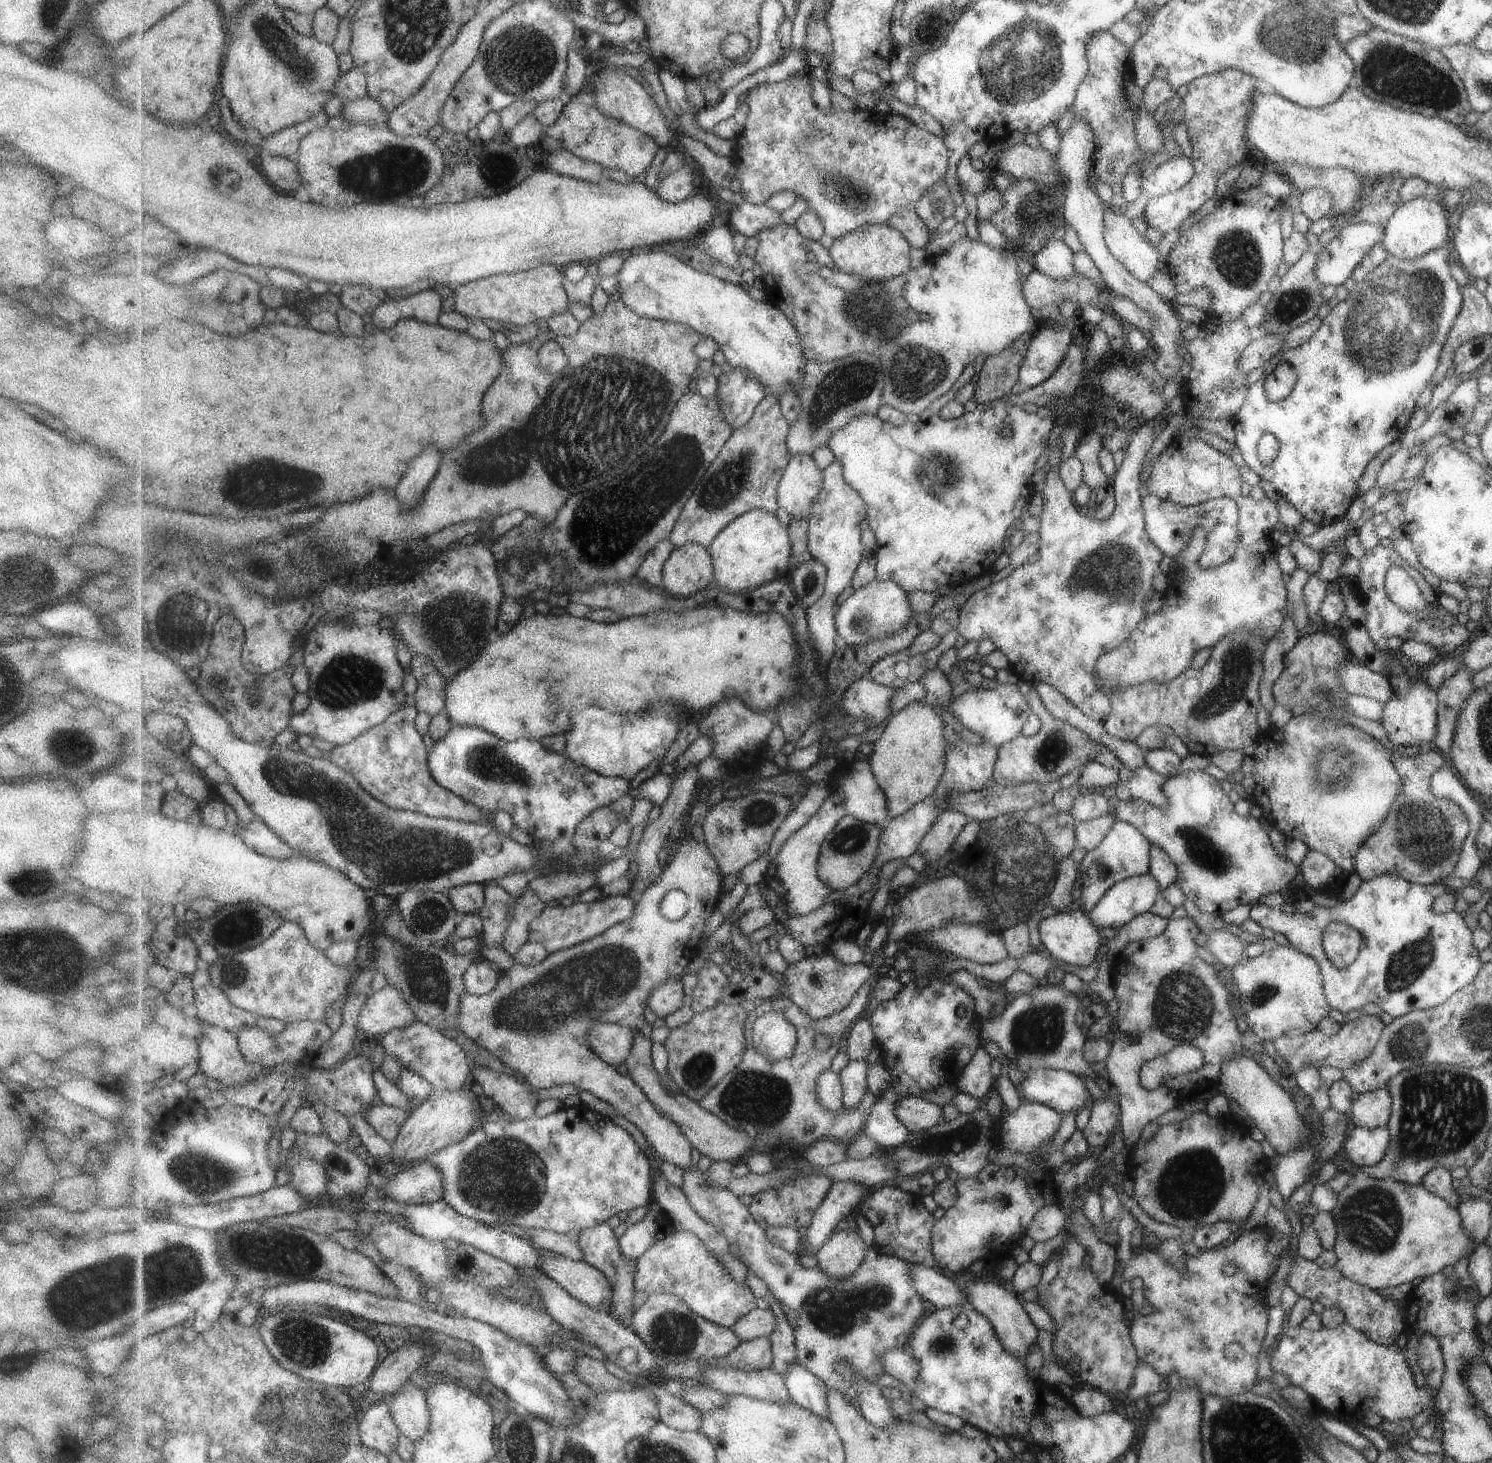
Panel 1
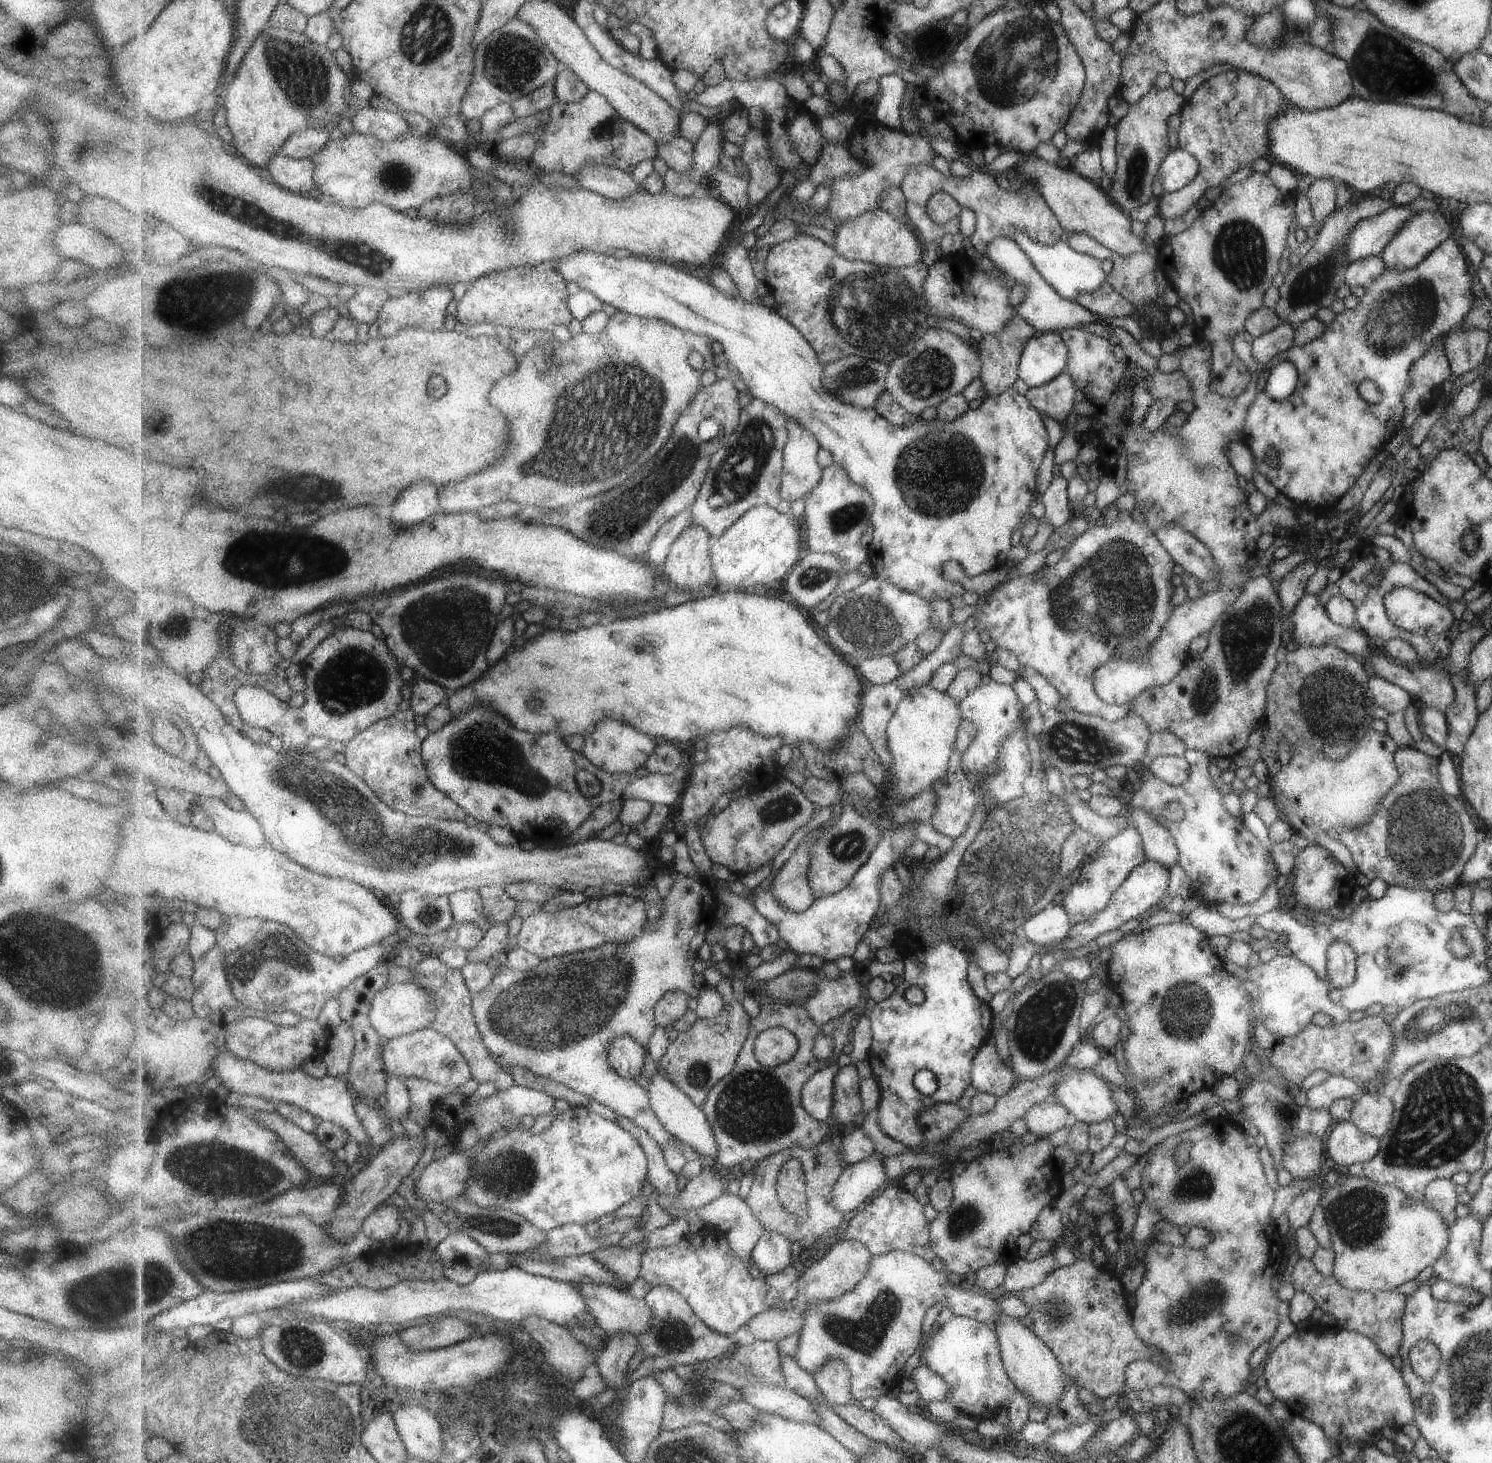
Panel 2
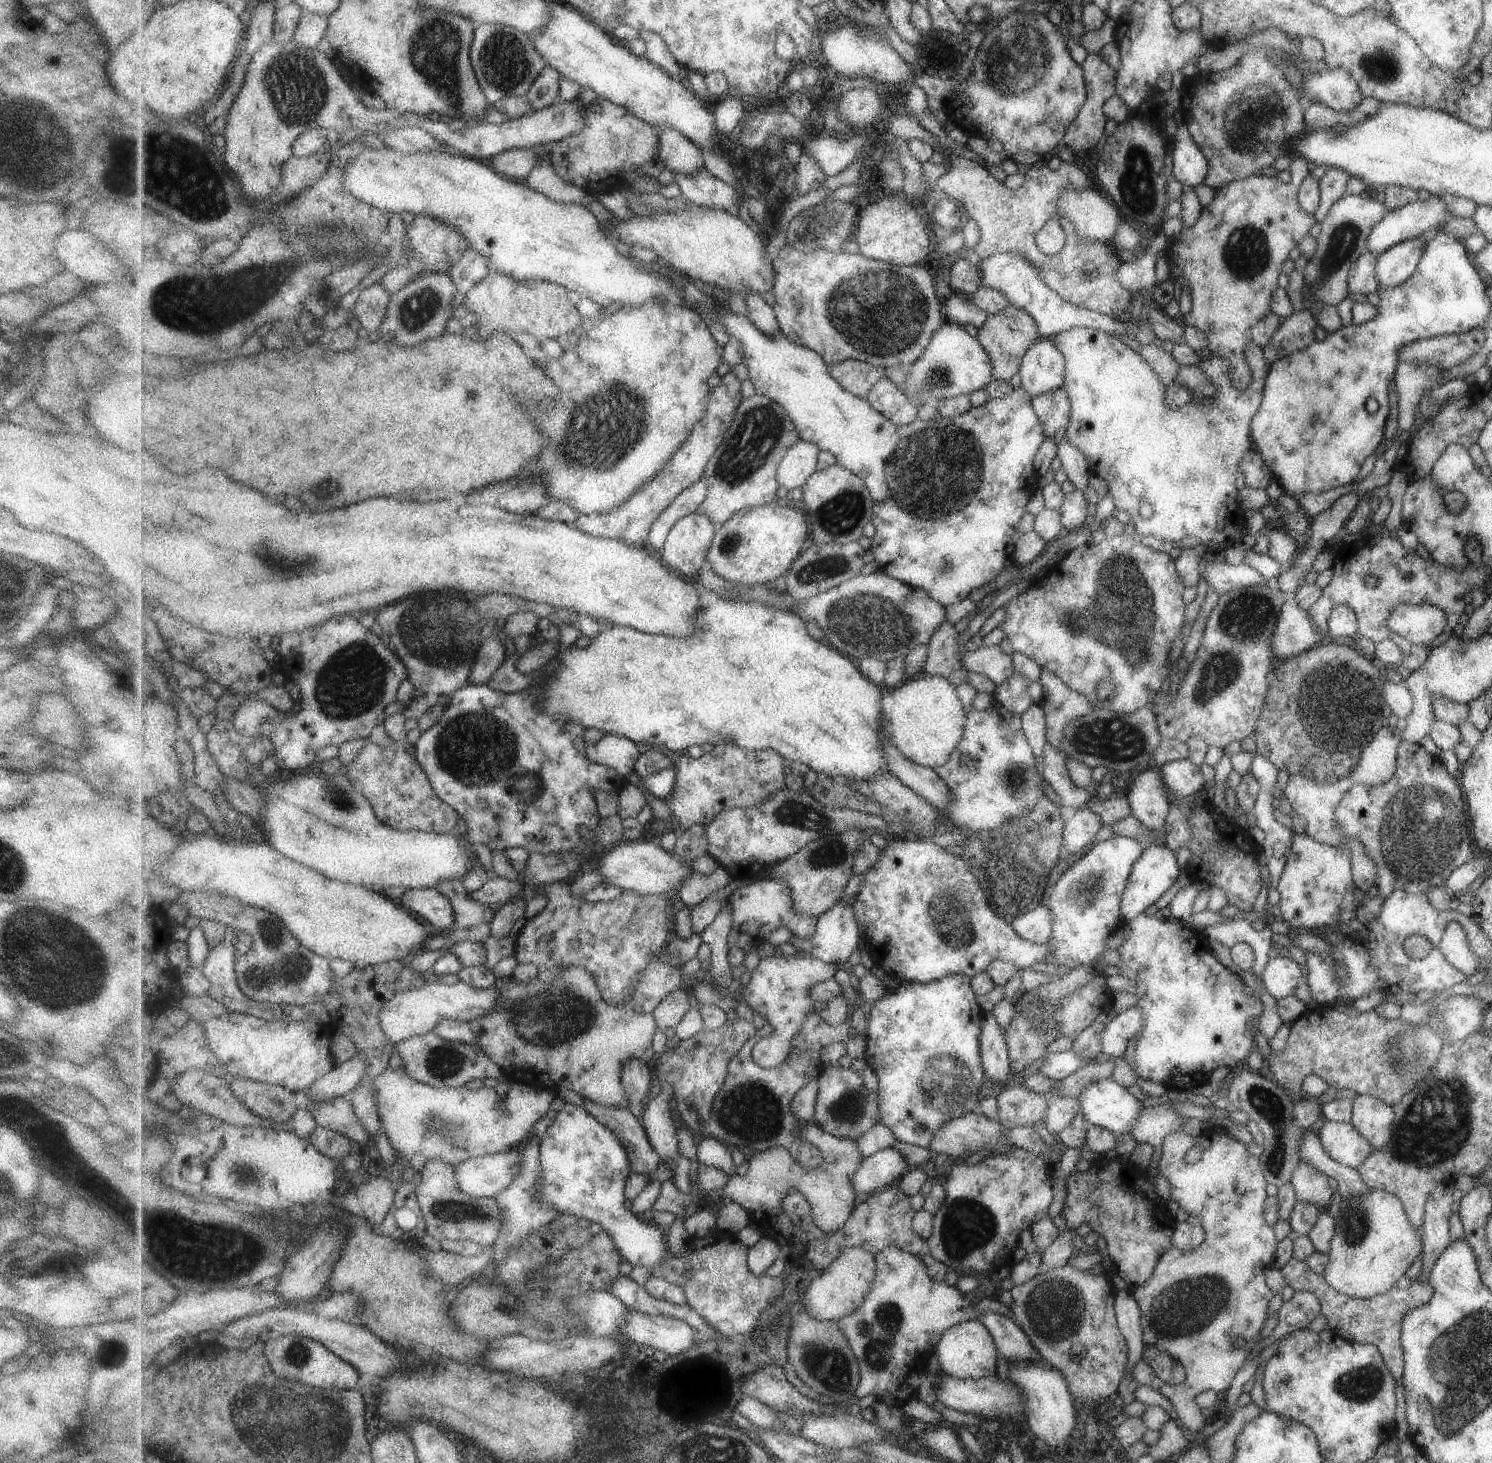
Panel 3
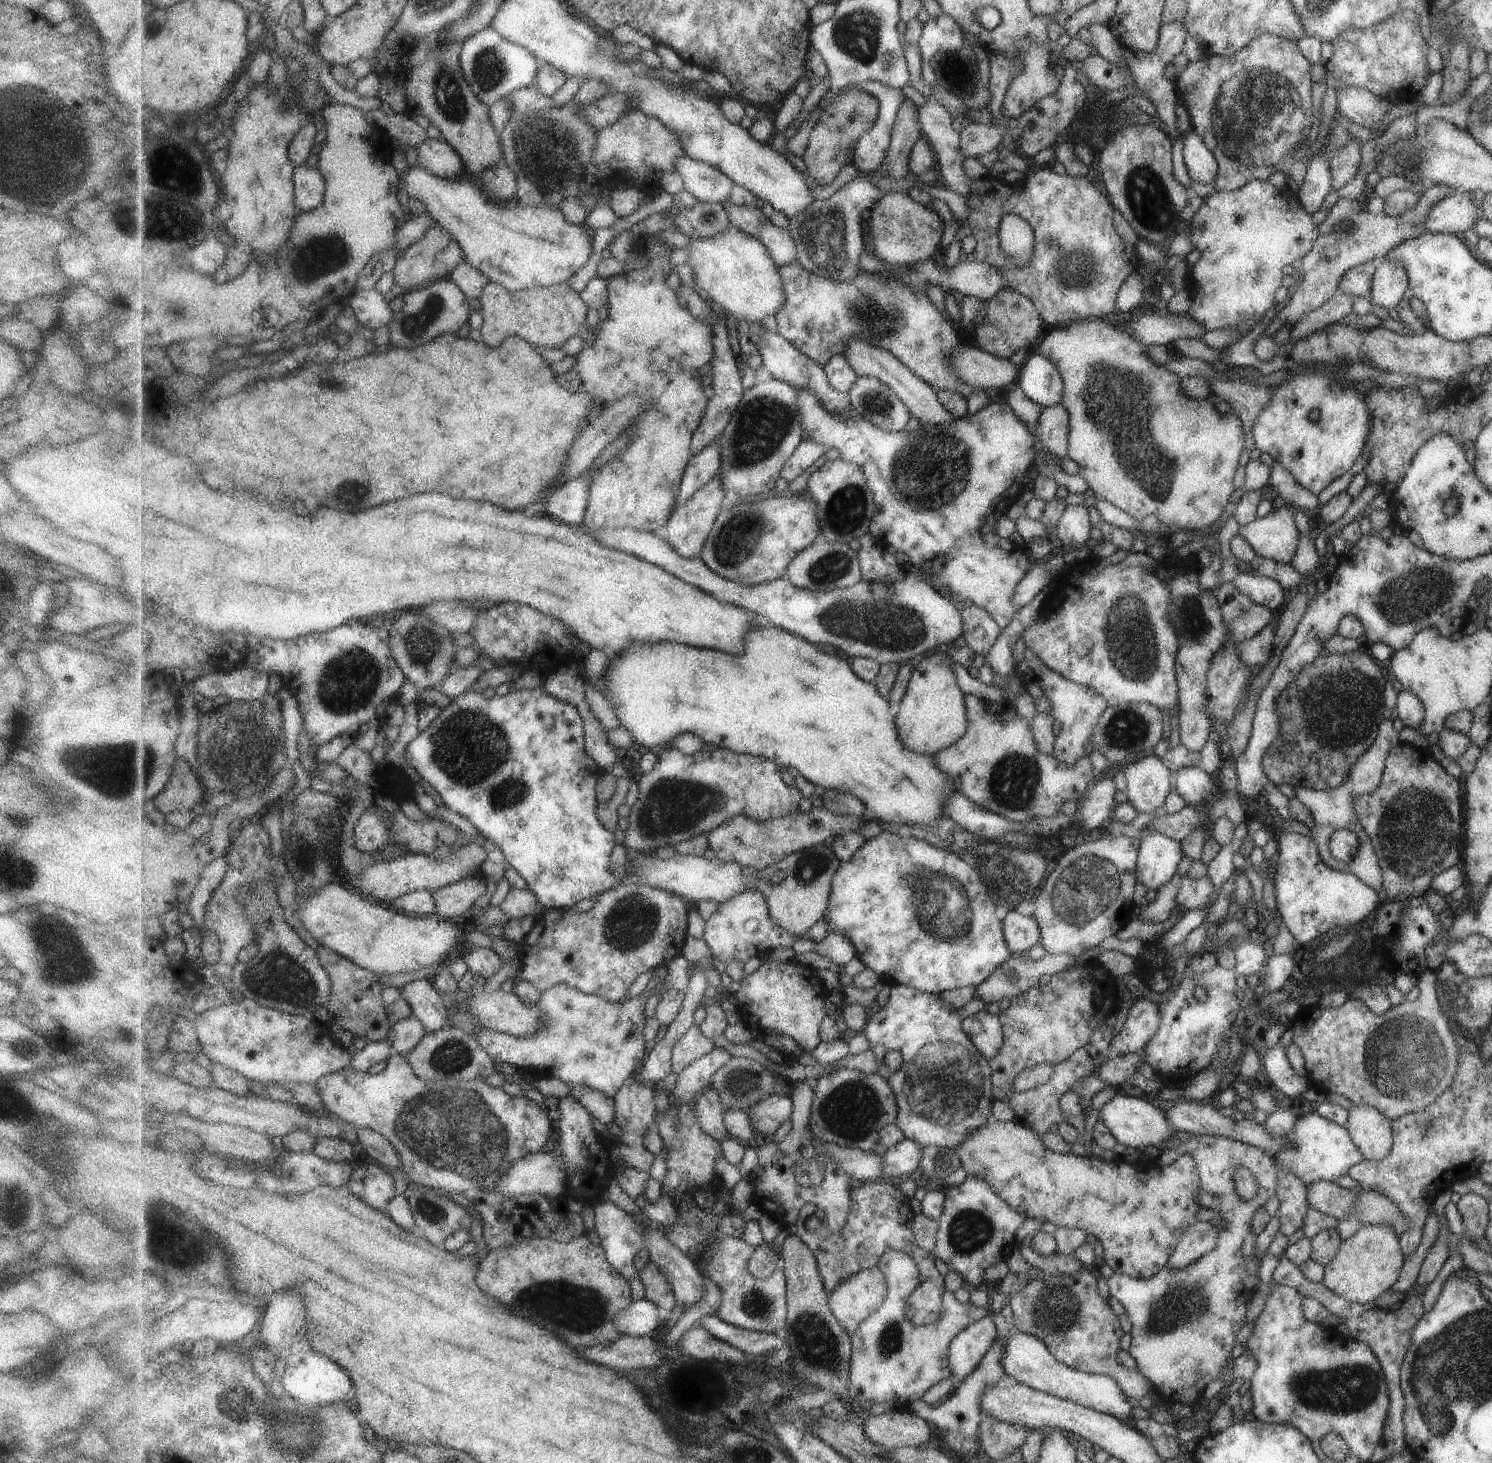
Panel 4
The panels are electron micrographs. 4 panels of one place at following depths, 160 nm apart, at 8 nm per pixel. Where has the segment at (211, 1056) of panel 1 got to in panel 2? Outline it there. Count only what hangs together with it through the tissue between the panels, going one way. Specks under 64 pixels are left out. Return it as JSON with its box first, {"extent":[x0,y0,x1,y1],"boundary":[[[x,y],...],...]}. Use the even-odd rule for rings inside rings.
{"extent":[213,1046,370,1148],"boundary":[[[225,1046],[222,1051],[219,1051],[219,1054],[216,1054],[213,1064],[214,1073],[217,1073],[220,1076],[222,1084],[229,1092],[241,1097],[244,1095],[255,1095],[271,1102],[289,1103],[298,1106],[309,1112],[314,1118],[323,1121],[333,1121],[338,1125],[341,1125],[349,1132],[351,1140],[355,1143],[359,1143],[366,1148],[370,1146],[370,1134],[365,1130],[362,1121],[356,1113],[356,1102],[358,1101],[358,1098],[352,1092],[346,1077],[334,1077],[326,1074],[322,1078],[314,1078],[313,1076],[309,1076],[309,1074],[302,1072],[301,1069],[297,1069],[296,1071],[273,1072],[259,1066],[255,1061],[243,1060],[236,1057],[227,1046]]]}

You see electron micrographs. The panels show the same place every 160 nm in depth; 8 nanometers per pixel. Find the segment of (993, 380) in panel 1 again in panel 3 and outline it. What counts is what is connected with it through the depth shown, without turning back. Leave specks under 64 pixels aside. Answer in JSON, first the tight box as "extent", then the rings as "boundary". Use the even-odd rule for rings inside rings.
{"extent":[978,303,1037,380],"boundary":[[[1009,303],[997,314],[990,315],[978,329],[978,340],[992,358],[994,378],[1006,380],[1013,378],[1020,369],[1024,354],[1037,342],[1037,321],[1025,310]]]}

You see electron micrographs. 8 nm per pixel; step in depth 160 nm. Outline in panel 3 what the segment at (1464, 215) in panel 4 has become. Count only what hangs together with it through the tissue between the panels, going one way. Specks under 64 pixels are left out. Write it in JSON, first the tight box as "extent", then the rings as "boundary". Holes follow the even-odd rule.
{"extent":[1366,195,1451,255],"boundary":[[[1429,195],[1425,200],[1417,199],[1411,204],[1386,212],[1369,231],[1366,238],[1366,250],[1375,255],[1380,255],[1394,244],[1418,237],[1425,231],[1439,229],[1444,222],[1451,218],[1446,211],[1444,202],[1440,197]]]}

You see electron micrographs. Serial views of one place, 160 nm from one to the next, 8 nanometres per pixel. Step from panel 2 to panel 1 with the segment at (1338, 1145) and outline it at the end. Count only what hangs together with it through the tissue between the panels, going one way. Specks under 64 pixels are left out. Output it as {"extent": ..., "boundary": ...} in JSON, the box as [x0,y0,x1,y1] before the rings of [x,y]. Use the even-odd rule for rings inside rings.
{"extent":[1342,1126,1389,1167],"boundary":[[[1354,1126],[1353,1130],[1343,1139],[1342,1149],[1345,1156],[1349,1158],[1355,1166],[1366,1167],[1377,1164],[1385,1152],[1389,1137],[1385,1127],[1358,1127]]]}

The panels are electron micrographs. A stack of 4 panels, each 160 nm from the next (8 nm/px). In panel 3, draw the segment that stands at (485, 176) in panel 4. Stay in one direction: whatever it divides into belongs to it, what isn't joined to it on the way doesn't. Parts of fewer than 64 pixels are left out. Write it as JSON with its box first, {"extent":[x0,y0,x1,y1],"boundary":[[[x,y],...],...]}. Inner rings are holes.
{"extent":[489,147,538,182],"boundary":[[[531,147],[507,149],[489,160],[489,164],[495,169],[495,172],[520,182],[525,182],[538,162],[537,152],[534,152]]]}

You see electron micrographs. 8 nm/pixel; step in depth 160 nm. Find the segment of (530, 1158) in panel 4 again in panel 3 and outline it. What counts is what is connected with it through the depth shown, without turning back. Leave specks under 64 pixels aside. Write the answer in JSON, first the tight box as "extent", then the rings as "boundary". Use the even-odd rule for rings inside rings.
{"extent":[455,1150,521,1198],"boundary":[[[513,1150],[507,1154],[497,1156],[481,1156],[481,1158],[468,1158],[464,1163],[455,1167],[455,1176],[460,1187],[472,1197],[483,1198],[498,1196],[515,1184],[515,1178],[521,1174],[521,1152]]]}

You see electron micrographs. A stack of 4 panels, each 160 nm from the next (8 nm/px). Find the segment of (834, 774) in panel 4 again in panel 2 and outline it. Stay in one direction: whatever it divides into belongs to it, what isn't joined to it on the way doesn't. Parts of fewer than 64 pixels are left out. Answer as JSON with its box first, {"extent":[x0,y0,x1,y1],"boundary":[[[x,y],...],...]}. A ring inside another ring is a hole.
{"extent":[445,590,864,749],"boundary":[[[717,590],[714,595],[704,599],[695,599],[681,603],[674,607],[665,607],[659,609],[653,614],[647,616],[635,616],[635,618],[623,618],[615,620],[615,624],[607,626],[589,626],[581,628],[575,632],[567,630],[547,630],[545,634],[537,636],[535,640],[529,640],[523,648],[515,648],[498,663],[491,665],[490,669],[475,684],[468,687],[460,688],[459,691],[452,692],[445,704],[458,715],[461,711],[466,711],[471,705],[483,705],[484,707],[495,708],[495,712],[501,716],[509,716],[517,728],[535,732],[535,734],[547,734],[549,732],[558,732],[563,737],[573,735],[584,735],[591,732],[597,724],[599,718],[611,716],[617,720],[623,720],[637,730],[651,734],[655,738],[667,738],[671,742],[691,742],[695,738],[705,736],[709,732],[725,730],[737,724],[747,724],[751,730],[763,736],[777,736],[783,734],[787,744],[795,744],[797,740],[811,740],[821,749],[833,749],[839,742],[840,738],[846,734],[846,728],[849,721],[857,720],[861,712],[861,697],[864,691],[861,678],[855,677],[855,670],[845,663],[839,654],[835,654],[833,648],[817,634],[813,624],[801,614],[801,610],[789,602],[787,597],[768,598],[757,594],[745,594],[743,590]]]}

